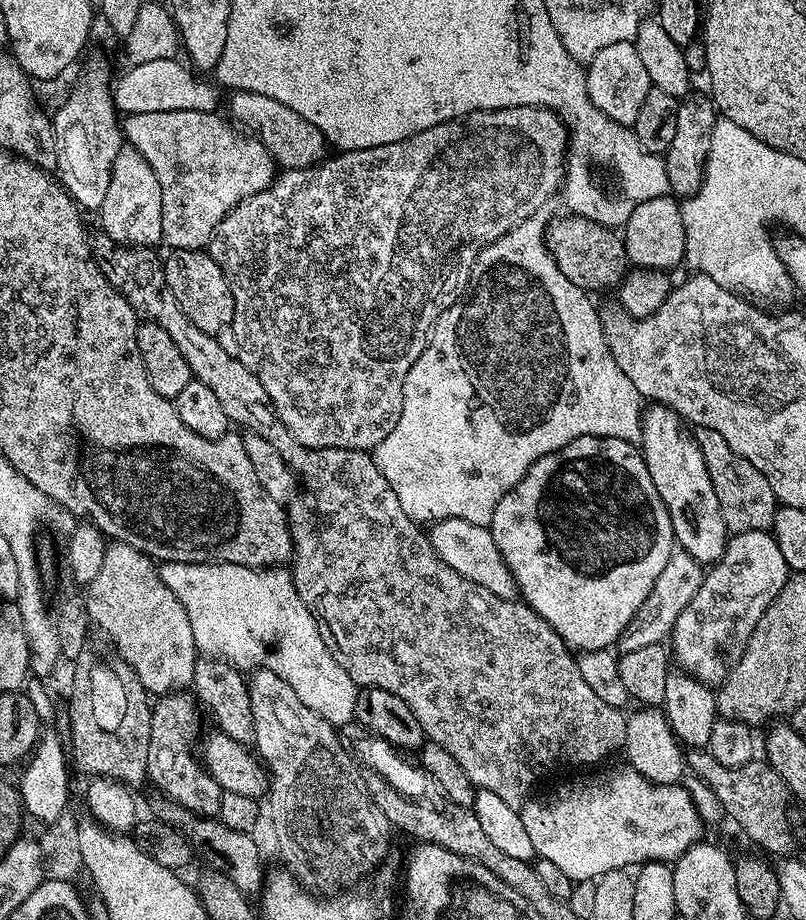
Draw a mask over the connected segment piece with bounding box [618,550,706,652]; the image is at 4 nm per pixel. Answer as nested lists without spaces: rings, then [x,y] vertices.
[[[673,550],[670,558],[666,558],[666,566],[662,566],[662,574],[658,574],[658,582],[654,582],[654,590],[650,590],[646,602],[642,602],[638,614],[628,623],[628,629],[620,637],[619,651],[643,650],[645,646],[664,644],[672,635],[672,627],[678,614],[682,614],[682,610],[690,606],[690,598],[698,594],[705,571],[705,565],[700,564],[691,553]]]

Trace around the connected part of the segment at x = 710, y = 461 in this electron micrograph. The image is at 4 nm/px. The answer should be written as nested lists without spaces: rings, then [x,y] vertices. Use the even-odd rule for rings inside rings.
[[[696,428],[694,435],[706,462],[706,474],[710,474],[710,486],[714,486],[714,495],[718,497],[724,527],[732,534],[750,530],[769,531],[776,517],[778,501],[770,482],[766,482],[766,474],[754,470],[746,458],[730,450],[730,446],[726,446],[726,438],[722,438],[718,430]]]

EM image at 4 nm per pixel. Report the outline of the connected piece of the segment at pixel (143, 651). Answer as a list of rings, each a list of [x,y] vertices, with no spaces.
[[[112,542],[108,544],[106,550],[106,558],[102,558],[102,570],[98,570],[98,578],[94,578],[94,582],[87,589],[86,603],[88,606],[88,619],[91,627],[96,628],[109,640],[110,643],[116,647],[115,655],[119,659],[124,660],[134,670],[134,674],[138,674],[138,678],[142,682],[142,686],[150,694],[167,694],[177,690],[184,690],[191,685],[192,675],[194,674],[194,666],[198,659],[198,649],[194,642],[194,630],[190,630],[190,618],[186,618],[186,610],[182,606],[182,602],[178,602],[178,598],[172,591],[165,586],[160,577],[157,565],[154,563],[153,557],[148,556],[145,552],[134,550],[134,546],[129,544],[121,544],[119,542]]]

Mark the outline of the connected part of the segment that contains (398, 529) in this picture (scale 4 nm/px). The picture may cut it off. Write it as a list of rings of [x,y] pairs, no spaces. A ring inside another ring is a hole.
[[[97,234],[93,240],[91,237],[90,247],[92,255],[96,259],[96,269],[104,275],[106,282],[113,290],[126,297],[130,306],[135,308],[136,315],[141,321],[162,326],[162,330],[166,330],[166,334],[170,334],[174,346],[178,346],[178,350],[182,350],[182,358],[186,358],[193,377],[198,382],[202,382],[202,386],[210,386],[210,390],[214,390],[214,395],[218,397],[222,410],[226,410],[229,421],[233,425],[241,424],[241,429],[254,434],[262,434],[262,438],[266,438],[266,442],[270,442],[270,446],[274,446],[274,450],[278,450],[278,454],[282,454],[282,458],[288,463],[290,470],[296,473],[303,488],[299,495],[289,500],[286,505],[288,529],[292,535],[292,559],[290,561],[292,585],[296,588],[300,601],[316,617],[320,637],[324,639],[326,647],[332,651],[332,656],[338,662],[338,666],[342,666],[342,670],[346,670],[346,674],[350,674],[350,678],[356,685],[361,689],[381,688],[382,690],[390,690],[390,694],[398,694],[398,698],[402,698],[402,702],[406,702],[406,706],[410,706],[410,710],[414,710],[414,718],[418,718],[418,722],[422,722],[425,737],[431,743],[442,746],[442,750],[450,750],[450,754],[454,754],[454,762],[458,762],[458,766],[462,766],[462,770],[466,770],[473,786],[477,789],[490,790],[491,793],[498,794],[498,798],[502,798],[502,802],[513,806],[523,805],[533,795],[532,787],[535,786],[536,779],[543,774],[544,768],[556,768],[559,764],[601,763],[600,765],[603,765],[605,763],[603,760],[607,756],[612,756],[616,751],[620,752],[625,747],[627,728],[625,713],[614,706],[606,706],[606,702],[602,702],[602,698],[598,698],[598,694],[594,694],[594,690],[590,690],[589,684],[582,679],[577,657],[564,643],[564,639],[527,604],[498,598],[490,590],[486,590],[486,586],[478,586],[474,582],[462,578],[462,574],[458,574],[458,570],[450,570],[450,566],[446,566],[446,562],[442,562],[442,558],[438,558],[438,554],[427,538],[425,529],[417,521],[410,519],[406,510],[402,510],[402,502],[398,502],[398,494],[394,494],[394,490],[390,490],[390,482],[386,482],[386,478],[382,478],[375,459],[368,452],[351,452],[345,448],[307,448],[299,444],[290,434],[290,430],[286,430],[286,426],[278,418],[278,414],[272,407],[272,402],[262,386],[260,377],[252,373],[240,361],[239,356],[226,354],[226,350],[222,350],[219,339],[213,333],[198,330],[198,326],[194,326],[190,322],[190,318],[186,318],[186,314],[182,314],[178,301],[174,299],[174,294],[170,294],[170,286],[166,286],[161,257],[156,257],[157,253],[153,249],[130,248],[123,244],[115,244],[113,240],[103,234]]]

